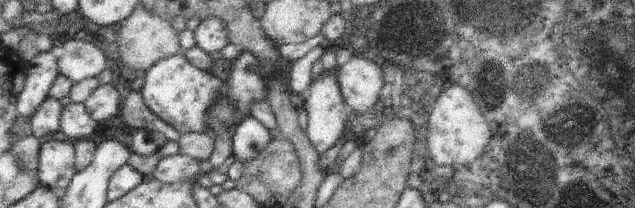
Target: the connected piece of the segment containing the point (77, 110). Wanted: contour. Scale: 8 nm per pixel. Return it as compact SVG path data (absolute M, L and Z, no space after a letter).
M70 103L63 108L59 130L68 138L86 140L96 128L98 128L97 122L88 114L85 103Z

